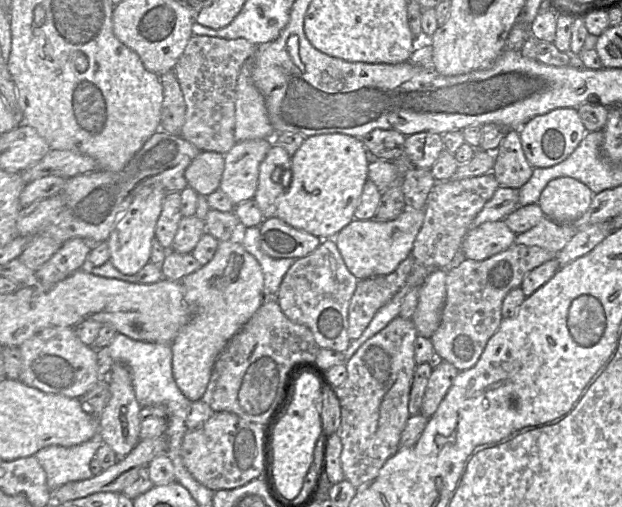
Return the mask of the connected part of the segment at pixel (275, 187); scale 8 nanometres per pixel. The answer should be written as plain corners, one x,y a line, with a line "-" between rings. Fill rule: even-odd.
273,143
259,166
258,187
254,199
264,219
276,216
278,198
292,182
291,156

